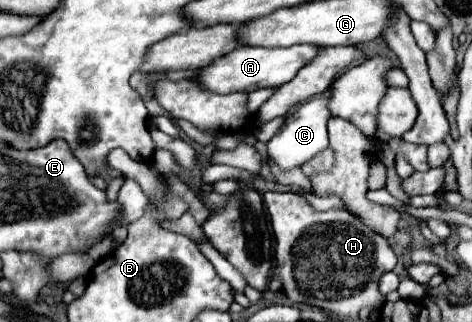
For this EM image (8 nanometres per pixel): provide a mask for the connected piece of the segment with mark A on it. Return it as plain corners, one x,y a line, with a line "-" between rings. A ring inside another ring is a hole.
291,45
291,47
239,47
233,53
217,59
217,63
205,67
199,77
207,89
213,93
235,93
235,91
257,91
261,87
279,87
291,81
303,65
307,65
321,47
317,45

